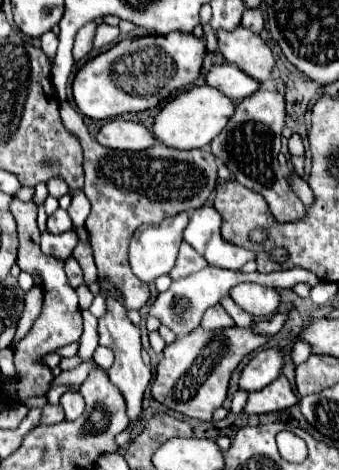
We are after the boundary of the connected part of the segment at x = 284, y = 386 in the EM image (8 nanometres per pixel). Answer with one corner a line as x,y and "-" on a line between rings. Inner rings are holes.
280,375
262,391
248,395
244,413
262,415
262,413
272,413
272,411
284,411
296,403
298,403
298,397
294,395
290,381
284,375

